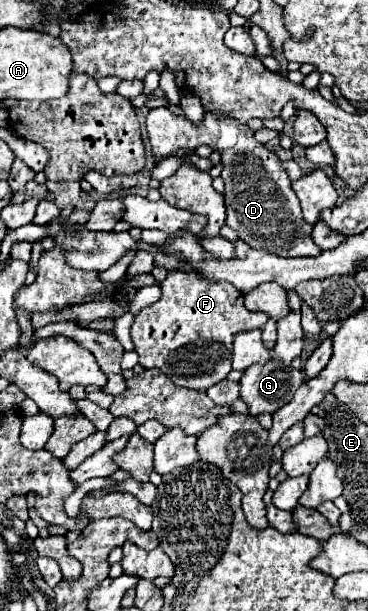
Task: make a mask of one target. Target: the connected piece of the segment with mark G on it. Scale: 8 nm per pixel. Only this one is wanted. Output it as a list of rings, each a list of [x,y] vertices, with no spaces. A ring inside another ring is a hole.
[[[270,359],[264,365],[248,367],[240,379],[240,397],[248,403],[250,415],[274,413],[292,401],[296,389],[304,383],[304,373]]]

